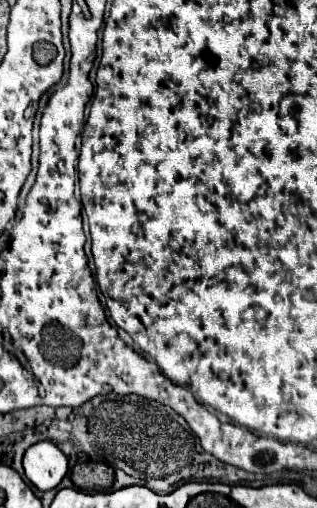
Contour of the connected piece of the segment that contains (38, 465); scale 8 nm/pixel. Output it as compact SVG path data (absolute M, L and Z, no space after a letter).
M38 442L24 454L24 474L42 492L60 484L68 470L68 460L54 442Z

